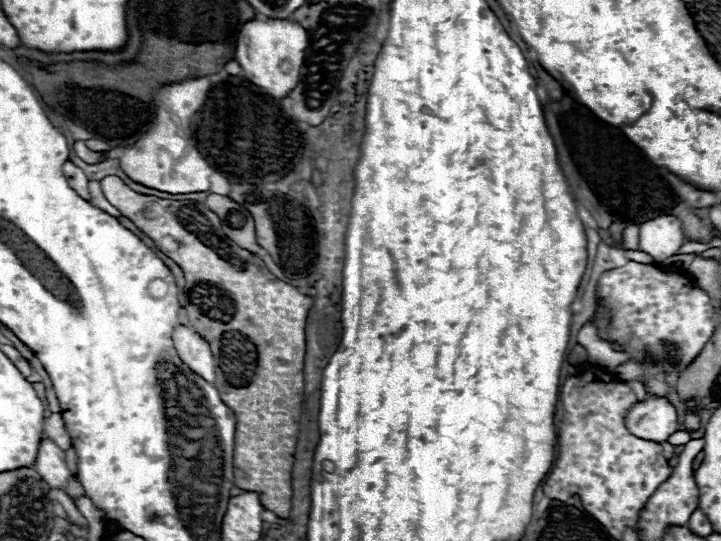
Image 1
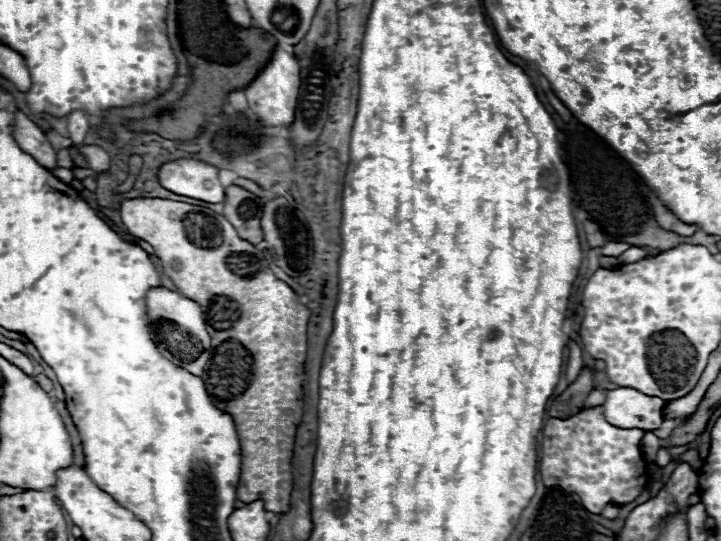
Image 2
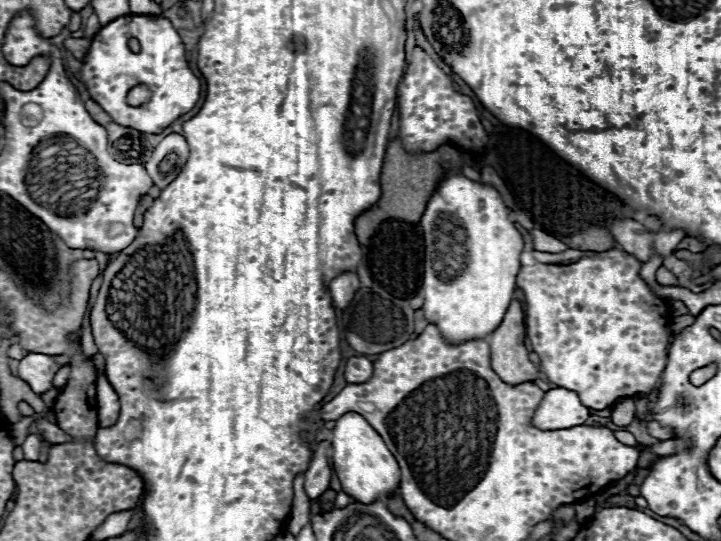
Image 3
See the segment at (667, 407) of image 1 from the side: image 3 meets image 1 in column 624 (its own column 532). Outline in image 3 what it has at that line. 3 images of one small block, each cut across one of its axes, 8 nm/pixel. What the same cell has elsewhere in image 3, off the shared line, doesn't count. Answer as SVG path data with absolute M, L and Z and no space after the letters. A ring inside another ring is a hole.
M552 388L540 400L532 424L540 430L562 430L584 424L588 416L590 410L580 404L576 392L564 388Z

